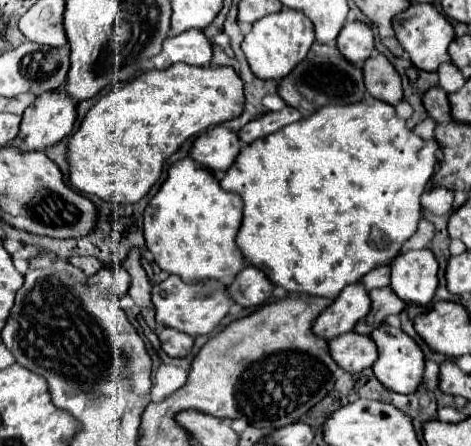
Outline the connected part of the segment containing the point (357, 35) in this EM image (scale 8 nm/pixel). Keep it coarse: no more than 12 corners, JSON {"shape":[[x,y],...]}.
{"shape":[[347,23],[337,47],[351,63],[363,63],[375,47],[371,27]]}

